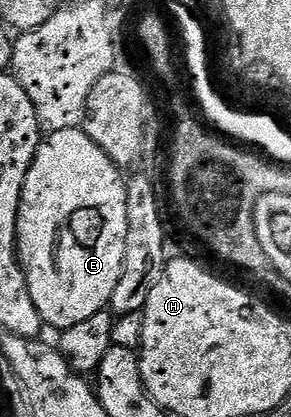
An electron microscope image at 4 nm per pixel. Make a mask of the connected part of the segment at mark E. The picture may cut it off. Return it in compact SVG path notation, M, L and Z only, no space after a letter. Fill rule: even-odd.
M66 129L45 134L40 141L40 148L36 150L34 161L26 173L26 181L22 185L20 198L20 212L16 222L16 253L20 260L20 267L24 270L26 285L30 293L30 301L34 301L34 309L38 309L41 324L56 327L57 332L70 329L70 325L78 325L81 321L94 317L94 313L105 310L114 297L114 289L118 285L118 277L122 277L122 261L126 257L126 197L128 189L126 179L123 179L121 168L112 163L110 157L87 136L81 129Z

